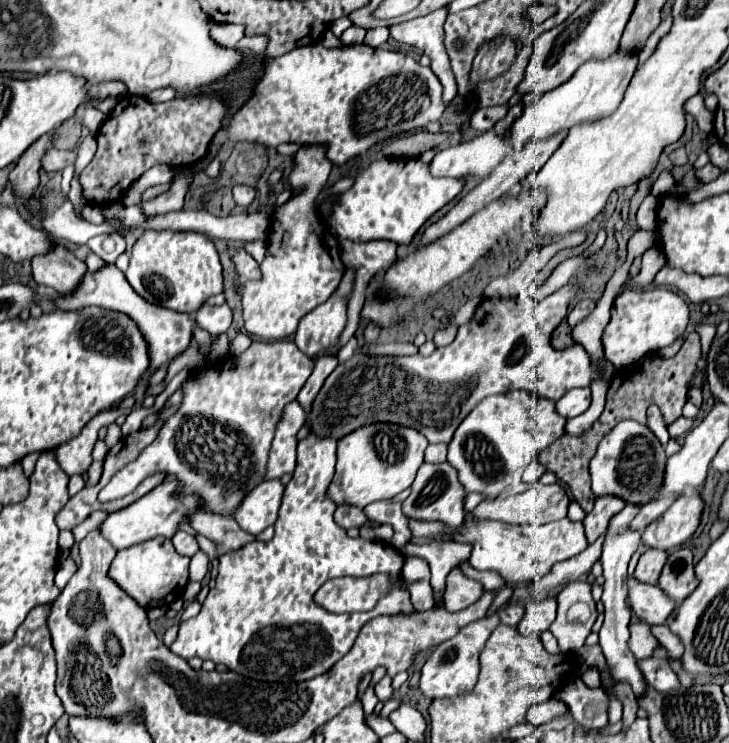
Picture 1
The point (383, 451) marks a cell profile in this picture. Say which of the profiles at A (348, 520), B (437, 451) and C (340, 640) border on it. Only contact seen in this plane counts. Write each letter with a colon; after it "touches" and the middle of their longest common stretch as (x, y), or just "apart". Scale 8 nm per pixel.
A: touches (350, 505)
B: touches (423, 452)
C: touches (333, 476)

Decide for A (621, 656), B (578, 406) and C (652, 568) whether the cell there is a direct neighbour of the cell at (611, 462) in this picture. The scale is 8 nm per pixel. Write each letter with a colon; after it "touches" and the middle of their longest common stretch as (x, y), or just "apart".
A: touches (632, 505)
B: apart
C: apart

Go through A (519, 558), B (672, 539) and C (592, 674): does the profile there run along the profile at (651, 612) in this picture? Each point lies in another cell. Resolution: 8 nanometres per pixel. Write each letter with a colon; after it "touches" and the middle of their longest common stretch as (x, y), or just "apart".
A: apart
B: apart
C: apart

